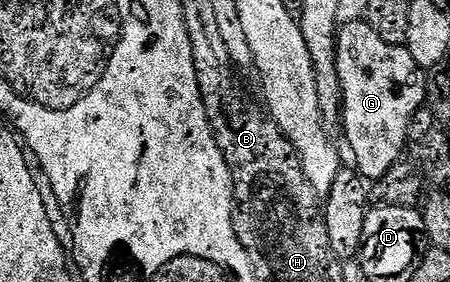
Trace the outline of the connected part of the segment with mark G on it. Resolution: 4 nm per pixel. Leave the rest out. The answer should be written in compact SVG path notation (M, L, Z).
M347 21L338 28L336 67L342 91L341 130L347 134L359 175L376 181L404 158L411 119L428 102L428 72L413 61L406 46L381 41L365 21Z

